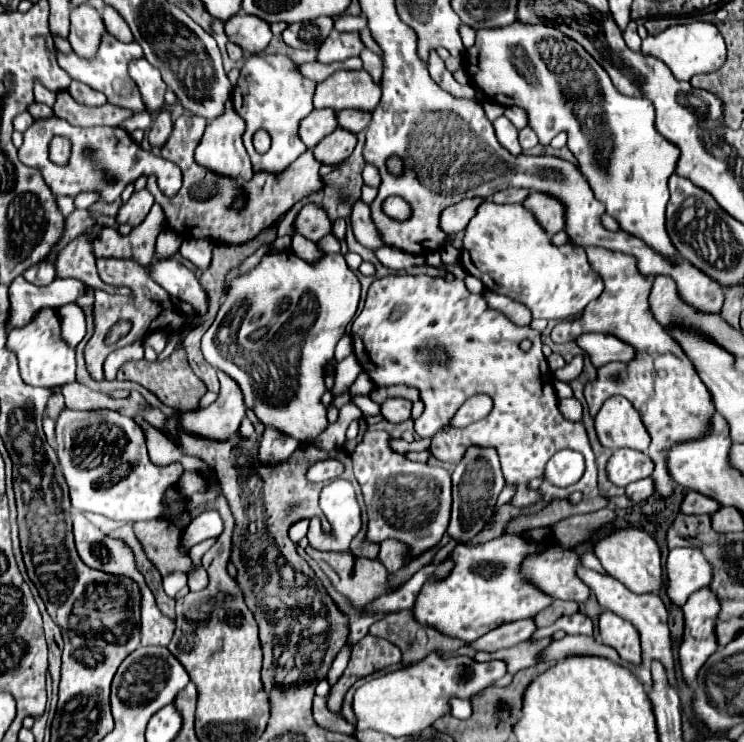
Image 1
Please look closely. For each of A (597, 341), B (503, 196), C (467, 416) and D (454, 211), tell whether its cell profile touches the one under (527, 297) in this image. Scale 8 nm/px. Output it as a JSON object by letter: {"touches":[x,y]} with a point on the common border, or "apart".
{"A":"apart","B":{"touches":[505,203]},"C":"apart","D":{"touches":[476,214]}}

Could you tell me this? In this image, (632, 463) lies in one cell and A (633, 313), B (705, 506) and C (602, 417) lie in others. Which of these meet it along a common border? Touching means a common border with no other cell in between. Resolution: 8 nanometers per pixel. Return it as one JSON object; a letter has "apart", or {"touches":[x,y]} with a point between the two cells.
{"A":{"touches":[653,463]},"B":"apart","C":{"touches":[632,449]}}

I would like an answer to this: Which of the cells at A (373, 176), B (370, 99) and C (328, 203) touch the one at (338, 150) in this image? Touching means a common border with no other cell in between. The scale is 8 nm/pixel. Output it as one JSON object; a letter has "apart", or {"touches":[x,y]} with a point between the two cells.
{"A":"apart","B":"apart","C":{"touches":[347,157]}}

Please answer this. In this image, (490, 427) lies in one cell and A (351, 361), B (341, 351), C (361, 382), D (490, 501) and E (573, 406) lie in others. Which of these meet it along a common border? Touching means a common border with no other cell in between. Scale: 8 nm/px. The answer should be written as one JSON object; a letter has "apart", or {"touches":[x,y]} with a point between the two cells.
{"A":{"touches":[358,361]},"B":{"touches":[352,344]},"C":{"touches":[369,377]},"D":{"touches":[487,446]},"E":{"touches":[563,415]}}

